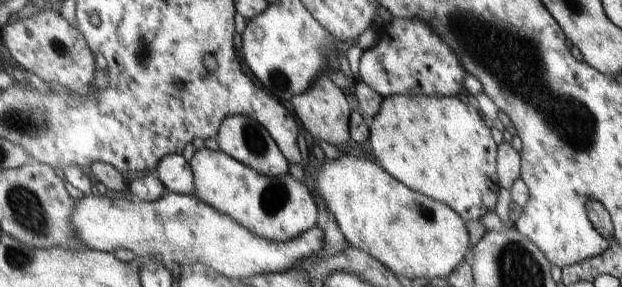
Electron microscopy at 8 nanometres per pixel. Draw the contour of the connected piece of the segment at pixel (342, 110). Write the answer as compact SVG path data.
M323 74L321 77L318 77L304 94L294 95L290 98L290 102L303 129L315 139L328 143L333 147L347 144L350 141L348 125L352 112L351 104L346 95L327 75Z

